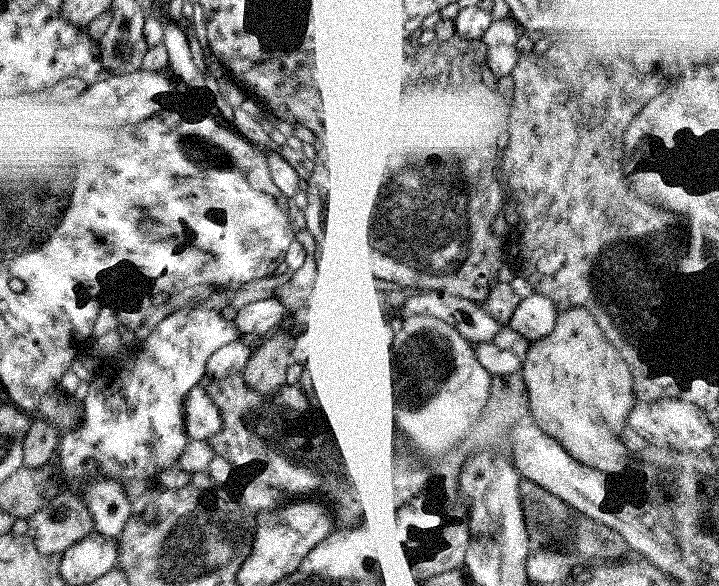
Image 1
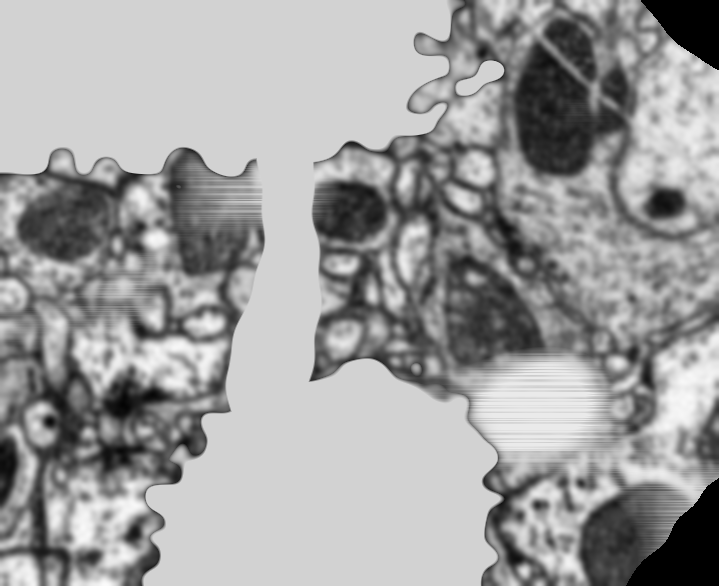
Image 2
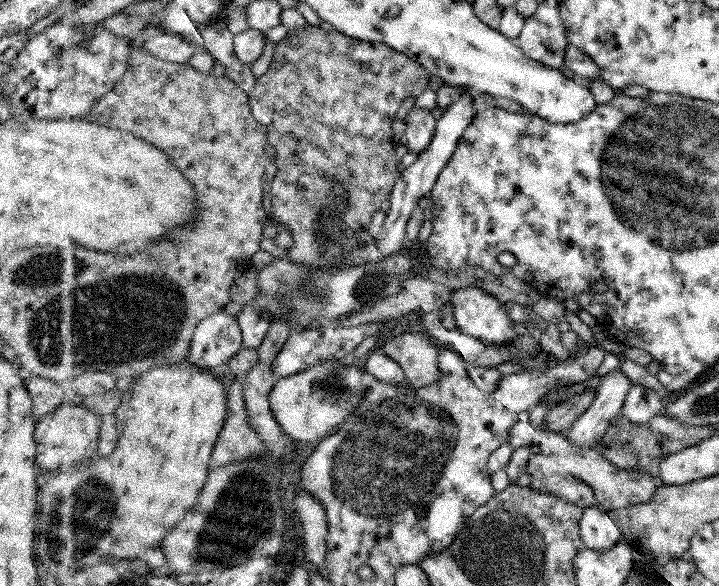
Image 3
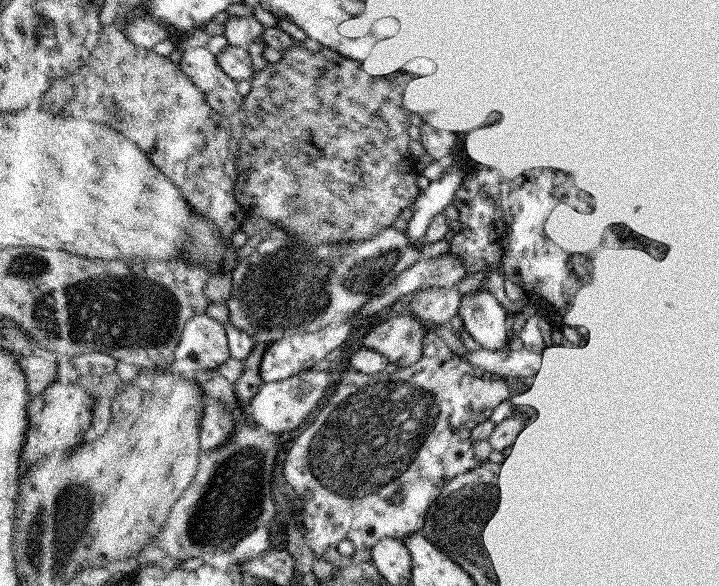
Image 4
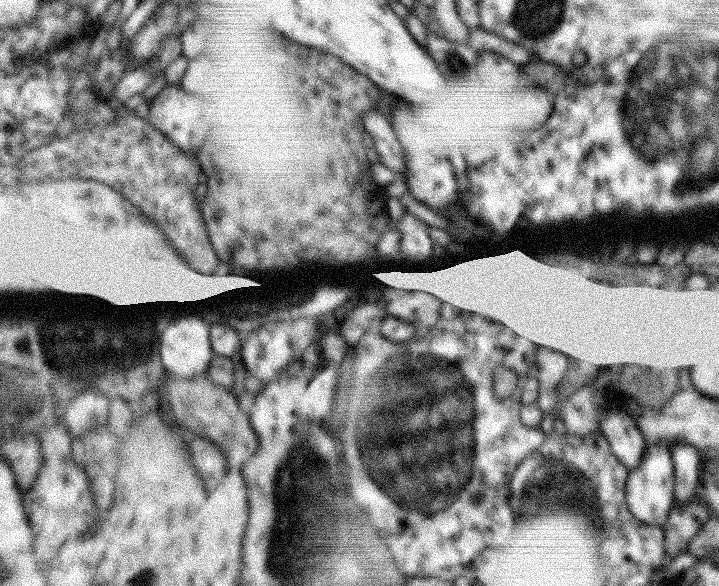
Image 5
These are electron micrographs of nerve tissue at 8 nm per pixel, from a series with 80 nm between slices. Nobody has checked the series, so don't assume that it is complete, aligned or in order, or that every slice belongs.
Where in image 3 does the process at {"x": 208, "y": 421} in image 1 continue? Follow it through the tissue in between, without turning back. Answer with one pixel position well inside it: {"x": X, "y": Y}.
{"x": 520, "y": 393}

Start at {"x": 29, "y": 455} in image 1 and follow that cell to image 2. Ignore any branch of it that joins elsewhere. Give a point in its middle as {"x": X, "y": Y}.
{"x": 42, "y": 424}

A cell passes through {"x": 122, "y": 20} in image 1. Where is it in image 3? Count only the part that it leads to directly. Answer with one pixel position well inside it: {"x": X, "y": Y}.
{"x": 545, "y": 39}

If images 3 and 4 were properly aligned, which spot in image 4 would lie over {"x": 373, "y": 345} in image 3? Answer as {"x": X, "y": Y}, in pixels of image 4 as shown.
{"x": 359, "y": 339}

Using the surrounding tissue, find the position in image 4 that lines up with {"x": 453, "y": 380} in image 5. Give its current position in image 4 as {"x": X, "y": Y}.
{"x": 418, "y": 404}

